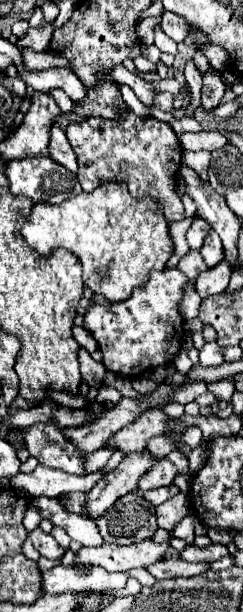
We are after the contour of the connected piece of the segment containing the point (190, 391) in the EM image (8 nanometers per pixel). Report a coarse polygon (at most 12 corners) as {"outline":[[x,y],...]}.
{"outline":[[204,382],[182,386],[174,402],[188,404],[208,388]]}

